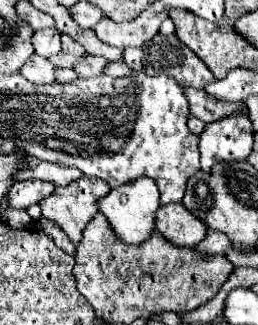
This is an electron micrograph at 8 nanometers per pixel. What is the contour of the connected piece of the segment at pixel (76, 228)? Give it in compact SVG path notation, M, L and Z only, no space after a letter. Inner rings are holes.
M81 177L65 187L57 187L39 205L43 217L55 221L73 245L79 245L85 225L97 215L95 201L109 193L109 185L95 177Z

